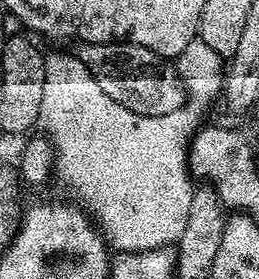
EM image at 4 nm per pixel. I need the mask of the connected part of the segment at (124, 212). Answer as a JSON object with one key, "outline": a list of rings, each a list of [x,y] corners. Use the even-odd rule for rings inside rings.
{"outline":[[[194,39],[190,42],[190,46],[186,46],[186,50],[182,50],[182,54],[175,57],[174,67],[183,80],[187,93],[187,100],[180,108],[174,110],[170,114],[162,114],[161,117],[144,117],[136,113],[132,113],[126,106],[120,104],[107,92],[105,85],[101,83],[98,76],[85,66],[78,57],[73,54],[67,56],[51,56],[45,59],[46,66],[46,86],[42,93],[42,110],[40,111],[40,124],[45,128],[47,139],[50,141],[54,149],[54,176],[61,180],[68,187],[68,192],[73,201],[77,205],[83,206],[99,223],[102,225],[102,235],[109,245],[117,253],[126,252],[145,252],[146,250],[154,250],[165,246],[172,246],[179,241],[182,230],[186,230],[186,218],[190,214],[190,202],[194,191],[194,180],[190,175],[188,163],[189,144],[193,140],[193,136],[200,131],[204,116],[204,111],[208,108],[208,103],[215,96],[221,95],[226,79],[225,61],[215,52],[210,50],[210,46],[206,46],[206,42],[202,39]]]}

